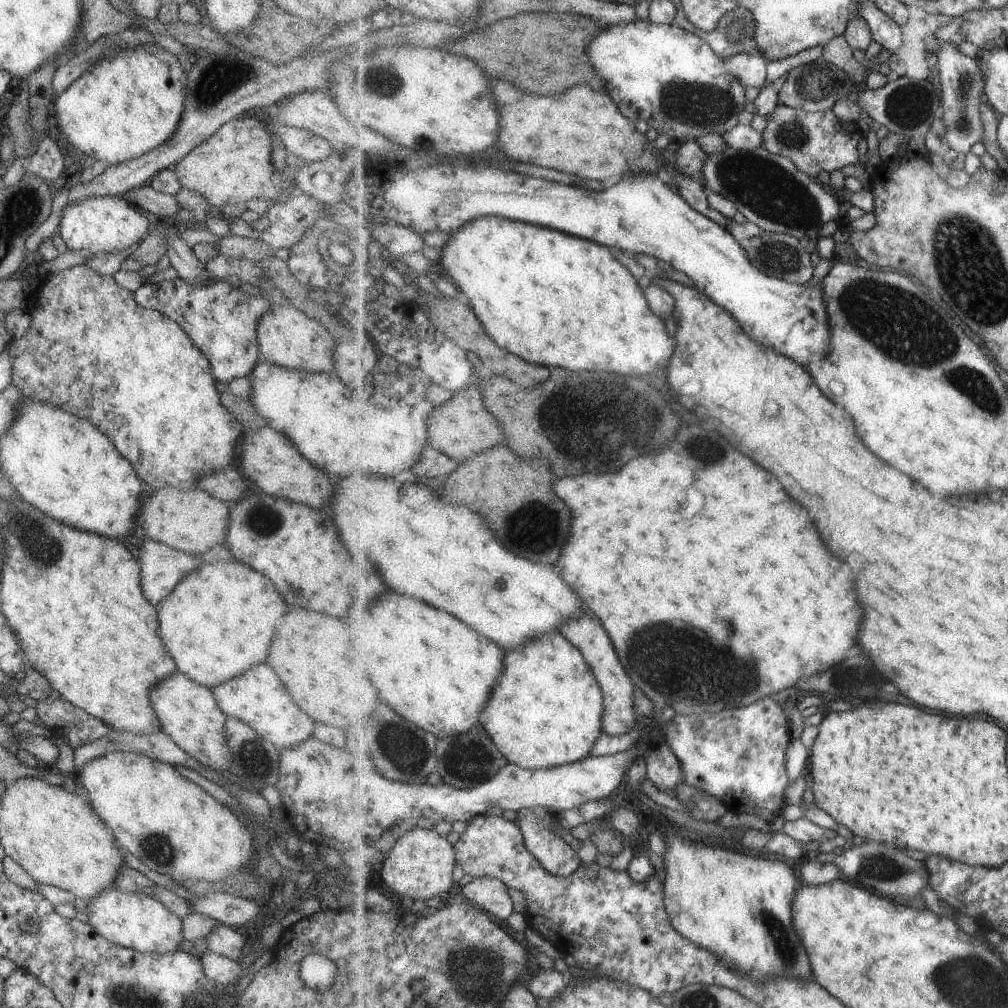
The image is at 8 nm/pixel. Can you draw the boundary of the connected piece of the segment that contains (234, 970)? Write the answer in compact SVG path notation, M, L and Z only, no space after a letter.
M210 949L204 950L201 957L198 957L202 963L205 975L208 980L214 979L218 986L228 986L228 984L235 984L240 978L249 972L254 974L260 966L249 966L244 969L238 961L228 958L224 955L216 954Z

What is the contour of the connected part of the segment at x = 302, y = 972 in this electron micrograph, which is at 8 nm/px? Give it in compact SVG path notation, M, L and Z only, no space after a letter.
M309 954L300 961L299 977L312 991L325 991L336 980L336 975L336 964L322 954Z

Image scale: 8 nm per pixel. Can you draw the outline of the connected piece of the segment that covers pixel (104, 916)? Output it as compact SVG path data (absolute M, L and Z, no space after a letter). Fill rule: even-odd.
M106 887L104 890L96 893L94 898L88 900L87 915L89 923L95 928L98 934L101 934L106 940L114 944L133 948L143 953L162 954L165 952L174 952L179 950L179 944L184 941L182 934L182 923L180 917L170 911L162 902L155 900L152 895L142 893L131 893L114 887Z

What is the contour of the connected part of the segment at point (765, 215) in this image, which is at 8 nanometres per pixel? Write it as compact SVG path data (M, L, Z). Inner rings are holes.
M766 146L752 150L728 147L720 154L710 155L703 171L706 188L733 200L748 220L764 231L797 236L805 244L816 238L820 240L824 226L842 214L842 198L838 192L800 170L790 157L773 153Z

